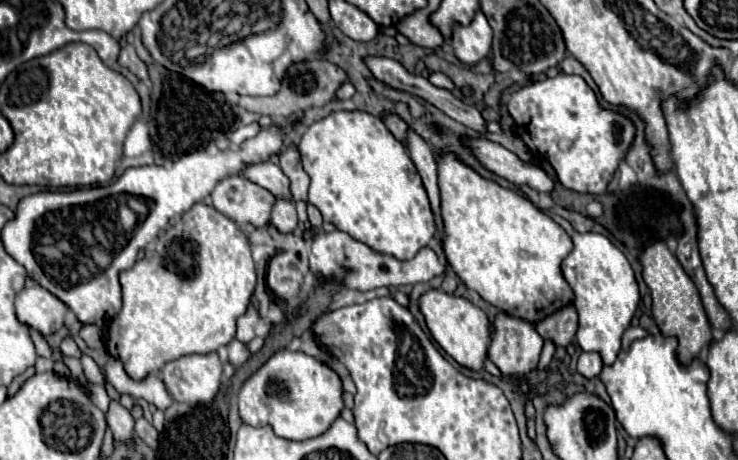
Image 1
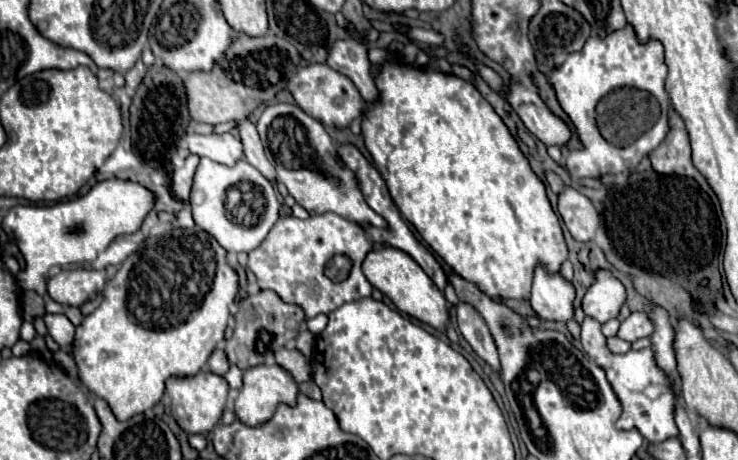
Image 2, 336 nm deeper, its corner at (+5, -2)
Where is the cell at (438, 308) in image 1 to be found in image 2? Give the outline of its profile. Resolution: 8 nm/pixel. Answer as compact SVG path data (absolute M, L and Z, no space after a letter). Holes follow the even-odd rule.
M383 245L383 247L373 247L363 261L363 273L369 279L373 287L377 287L383 295L387 295L403 313L429 323L431 327L443 331L445 325L449 323L449 311L445 305L443 293L435 287L435 283L425 275L425 271L415 263L413 257L405 255L405 251L397 251L395 247Z

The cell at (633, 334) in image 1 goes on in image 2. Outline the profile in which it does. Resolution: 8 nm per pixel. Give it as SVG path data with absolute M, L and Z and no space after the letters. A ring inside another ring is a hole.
M607 337L607 347L611 353L627 353L631 349L631 343L627 343L619 337Z

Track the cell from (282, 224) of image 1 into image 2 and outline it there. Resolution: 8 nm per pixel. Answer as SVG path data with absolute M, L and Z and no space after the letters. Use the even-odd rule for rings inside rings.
M241 119L237 123L237 131L239 131L239 137L241 137L241 143L245 147L245 157L247 161L257 167L269 181L275 181L275 169L273 165L267 161L265 153L263 153L263 145L261 145L261 139L257 135L257 129L255 125L249 121L249 119Z

